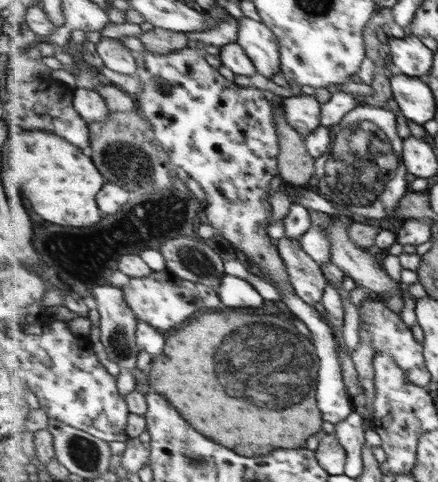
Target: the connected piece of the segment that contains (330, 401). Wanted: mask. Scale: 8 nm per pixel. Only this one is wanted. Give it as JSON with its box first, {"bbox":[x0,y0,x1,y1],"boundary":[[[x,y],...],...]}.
{"bbox":[134,47,354,425],"boundary":[[[186,47],[185,49],[179,50],[170,54],[156,54],[155,52],[145,50],[144,51],[134,51],[135,57],[137,59],[137,73],[140,76],[141,80],[141,91],[134,96],[138,101],[137,109],[142,112],[144,117],[153,124],[154,132],[156,132],[156,138],[162,143],[162,146],[166,149],[166,152],[170,153],[172,162],[176,164],[176,167],[181,167],[191,178],[197,181],[201,188],[205,191],[205,202],[202,205],[203,209],[206,211],[208,223],[213,228],[216,228],[219,231],[219,236],[223,237],[225,240],[229,241],[229,244],[232,245],[237,252],[242,252],[250,258],[250,262],[254,262],[256,265],[260,266],[262,272],[265,275],[268,275],[274,283],[274,287],[278,288],[280,295],[282,295],[282,302],[288,306],[289,310],[294,316],[296,316],[300,321],[302,321],[312,335],[312,341],[315,343],[315,348],[317,349],[318,356],[321,361],[321,367],[319,368],[319,379],[318,381],[318,392],[317,392],[317,402],[318,407],[321,408],[323,414],[323,419],[326,422],[330,422],[333,425],[337,425],[339,422],[346,420],[350,414],[354,412],[352,395],[347,389],[345,379],[344,379],[344,370],[342,359],[339,353],[339,348],[341,348],[341,340],[334,334],[332,326],[326,322],[323,314],[318,312],[313,305],[306,304],[294,290],[292,282],[290,282],[289,272],[287,271],[285,260],[282,259],[282,255],[279,254],[279,248],[268,237],[268,232],[266,232],[267,222],[269,222],[270,217],[273,213],[273,206],[271,205],[271,199],[268,196],[268,190],[270,190],[270,182],[274,180],[274,176],[281,174],[279,171],[279,154],[281,153],[280,138],[277,131],[276,123],[276,111],[273,110],[273,105],[268,98],[265,97],[265,91],[260,90],[255,87],[243,87],[235,84],[234,81],[226,80],[216,68],[212,68],[204,56],[204,49],[197,49]]]}

